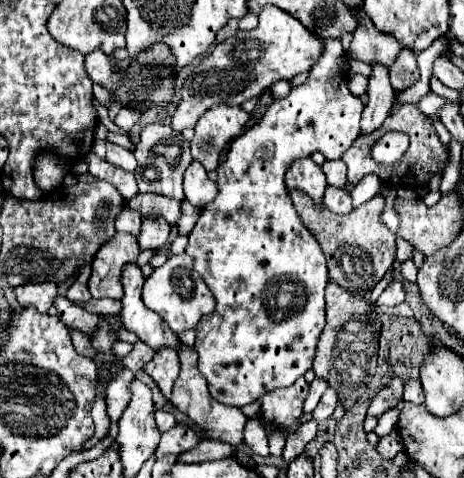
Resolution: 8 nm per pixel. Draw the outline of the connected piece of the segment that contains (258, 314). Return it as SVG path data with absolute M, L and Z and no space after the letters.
M325 40L323 42L323 54L319 56L319 60L309 70L309 78L301 86L293 88L283 100L275 100L269 106L269 110L265 112L265 116L261 118L259 124L255 124L253 128L245 130L241 136L237 136L231 142L225 162L217 166L217 174L219 174L217 188L219 188L219 194L217 194L217 198L213 202L203 206L197 224L195 224L195 228L189 234L189 244L187 244L185 252L193 258L193 268L203 276L205 284L209 286L209 290L213 292L213 296L217 300L215 310L211 314L207 314L199 322L199 326L195 330L197 332L195 350L199 354L199 370L207 378L209 392L213 394L213 398L217 402L225 404L225 406L241 408L245 404L251 404L251 402L259 400L265 392L271 392L271 390L283 388L283 386L291 386L299 376L303 376L311 368L315 352L317 352L317 340L319 340L321 330L325 326L325 296L323 294L325 294L325 286L329 282L327 264L325 264L325 254L323 254L321 246L317 246L317 242L313 242L313 236L305 230L305 226L301 226L301 218L297 218L297 212L293 210L289 192L285 188L285 172L289 170L289 166L295 160L307 158L315 151L321 152L328 160L340 159L351 148L351 144L359 138L359 120L361 120L361 112L363 112L363 102L349 92L349 88L347 88L347 70L339 64L339 58L345 58L345 50L343 50L341 42L339 40Z

